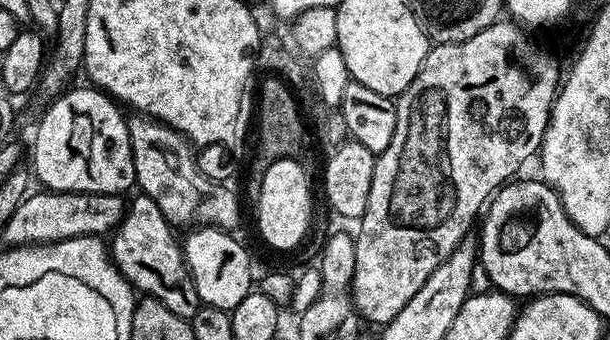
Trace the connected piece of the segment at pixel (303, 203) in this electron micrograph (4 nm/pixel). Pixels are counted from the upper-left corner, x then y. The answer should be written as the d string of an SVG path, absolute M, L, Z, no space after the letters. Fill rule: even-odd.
M294 158L277 160L261 180L259 234L275 250L291 250L307 234L311 222L311 182L303 171L302 161Z

